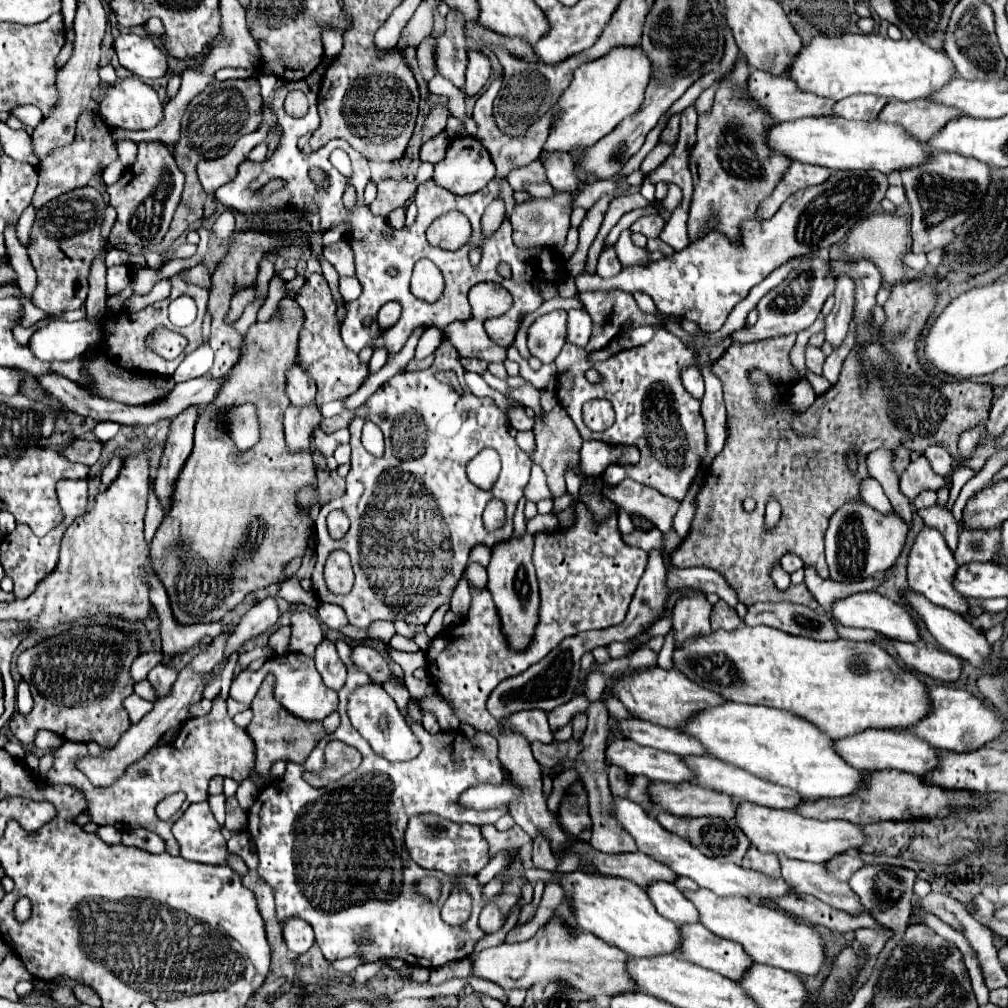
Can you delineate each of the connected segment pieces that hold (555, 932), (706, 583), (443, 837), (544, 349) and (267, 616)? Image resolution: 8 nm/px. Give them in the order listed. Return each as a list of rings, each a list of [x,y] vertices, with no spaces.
[[[554,916],[544,928],[536,932],[534,938],[518,944],[500,944],[496,948],[486,948],[472,958],[472,976],[490,980],[504,990],[512,988],[532,988],[532,986],[546,986],[550,982],[566,982],[572,988],[580,990],[586,998],[598,996],[618,996],[622,992],[636,992],[638,984],[628,972],[628,956],[598,940],[598,936],[590,936],[586,932],[578,932],[578,936],[570,936],[568,928]]]
[[[670,566],[666,568],[666,586],[670,586],[672,590],[676,588],[698,588],[706,594],[714,592],[720,596],[720,600],[724,600],[726,604],[730,604],[732,608],[738,604],[736,592],[730,590],[726,586],[726,582],[722,580],[722,576],[718,572],[712,572],[710,568],[676,568]]]
[[[434,814],[412,816],[412,820],[408,822],[408,828],[406,828],[404,844],[420,868],[440,870],[446,876],[450,876],[450,880],[456,880],[462,874],[476,876],[490,860],[488,842],[482,838],[478,826],[456,824],[452,820],[446,820],[446,818],[434,816]]]
[[[554,310],[532,322],[528,328],[530,354],[542,360],[542,364],[552,364],[566,342],[566,312]]]
[[[264,598],[260,604],[256,604],[252,610],[248,610],[246,616],[242,618],[242,622],[238,624],[238,628],[234,630],[234,634],[230,636],[224,657],[229,657],[236,652],[246,640],[272,630],[274,624],[278,622],[278,616],[280,616],[280,612],[278,612],[274,598]]]

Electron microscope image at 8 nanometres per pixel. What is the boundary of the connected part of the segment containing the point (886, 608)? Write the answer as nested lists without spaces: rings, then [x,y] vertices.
[[[866,592],[866,594],[854,594],[846,600],[838,600],[832,606],[832,614],[844,624],[844,626],[854,626],[854,628],[868,628],[874,630],[876,634],[890,638],[890,640],[900,640],[900,642],[920,642],[920,630],[912,614],[900,606],[898,602],[892,602],[890,598],[878,594],[878,592]]]

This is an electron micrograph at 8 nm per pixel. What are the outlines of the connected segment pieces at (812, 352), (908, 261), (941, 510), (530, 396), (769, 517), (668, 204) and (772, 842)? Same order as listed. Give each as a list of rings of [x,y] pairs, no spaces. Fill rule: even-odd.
[[[806,346],[806,366],[808,366],[808,370],[810,372],[814,372],[814,374],[822,374],[822,364],[824,364],[824,360],[826,360],[826,356],[824,356],[824,352],[822,352],[822,348],[816,348],[816,346]]]
[[[908,252],[908,256],[902,256],[902,262],[904,262],[908,268],[916,270],[916,272],[926,270],[926,256],[924,256],[924,254],[912,254],[912,252]]]
[[[930,506],[924,510],[918,510],[918,516],[922,518],[922,522],[926,526],[938,528],[938,532],[942,532],[948,548],[954,552],[956,544],[958,544],[958,528],[960,524],[954,520],[952,512],[946,510],[944,506]]]
[[[522,384],[520,388],[512,388],[507,398],[522,402],[522,404],[528,406],[528,408],[534,408],[534,412],[536,412],[536,416],[538,416],[538,414],[542,414],[540,394],[542,394],[542,392],[536,390],[532,384]]]
[[[770,498],[766,502],[766,528],[774,528],[780,520],[780,504],[776,502],[776,498]]]
[[[669,183],[668,194],[665,199],[660,201],[660,206],[669,212],[672,212],[676,207],[678,207],[682,200],[682,190],[679,186],[674,183]]]
[[[752,802],[738,804],[736,822],[760,852],[770,852],[770,854],[778,854],[778,856],[784,854],[788,858],[816,862],[816,864],[826,864],[826,860],[832,860],[834,856],[850,852],[850,850],[860,850],[866,844],[866,836],[864,836],[862,828],[854,826],[850,822],[812,820],[812,818],[804,818],[792,810],[774,810],[774,808],[758,806]]]

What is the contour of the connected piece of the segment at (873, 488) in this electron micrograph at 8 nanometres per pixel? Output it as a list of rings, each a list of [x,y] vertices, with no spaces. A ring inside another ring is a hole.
[[[870,478],[862,484],[862,500],[868,502],[874,510],[882,512],[882,514],[890,514],[892,512],[892,506],[890,506],[890,500],[886,498],[882,486],[878,480]]]

